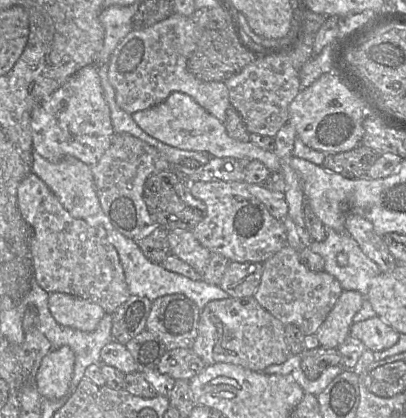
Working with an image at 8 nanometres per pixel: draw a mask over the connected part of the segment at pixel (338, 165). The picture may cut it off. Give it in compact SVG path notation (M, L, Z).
M361 144L350 151L325 154L322 167L349 179L366 177L368 170L380 156Z

